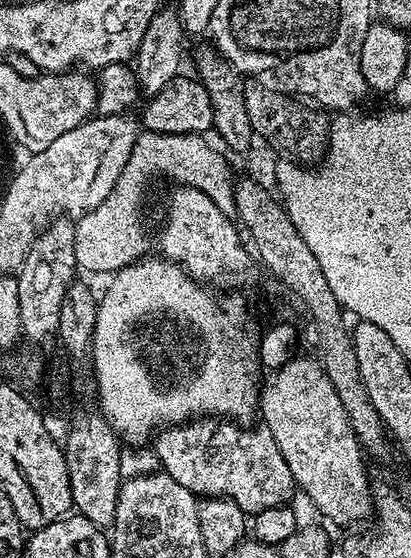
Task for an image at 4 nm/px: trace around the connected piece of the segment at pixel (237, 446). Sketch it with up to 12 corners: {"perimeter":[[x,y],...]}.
{"perimeter":[[203,417],[158,430],[162,472],[245,515],[297,486],[266,427]]}

